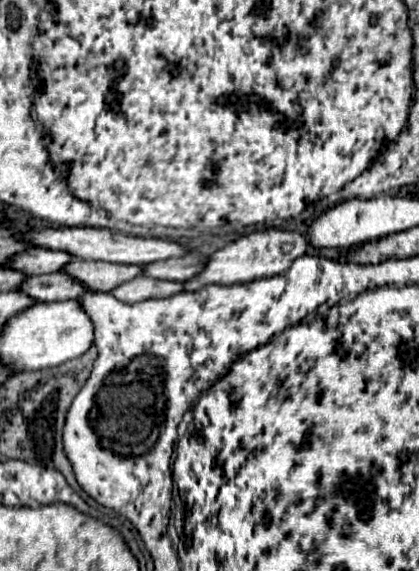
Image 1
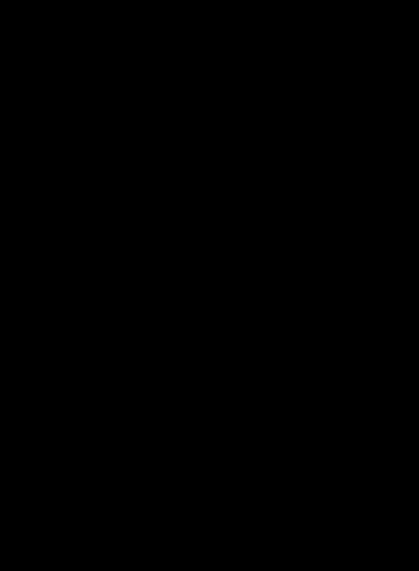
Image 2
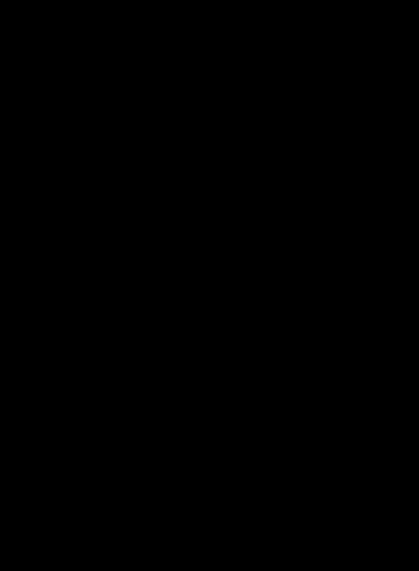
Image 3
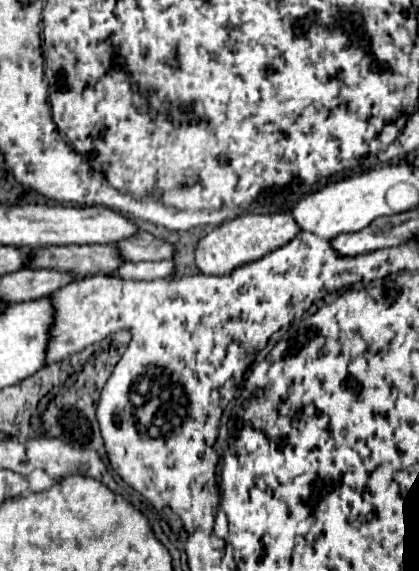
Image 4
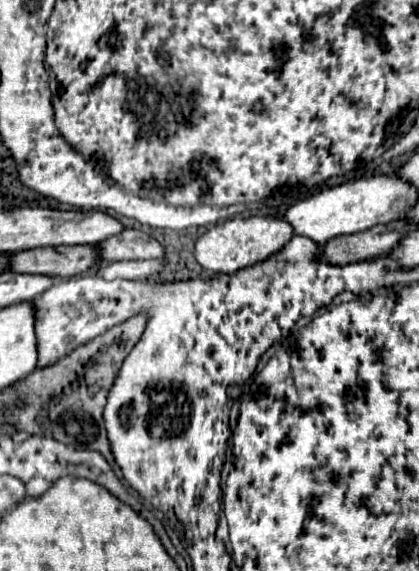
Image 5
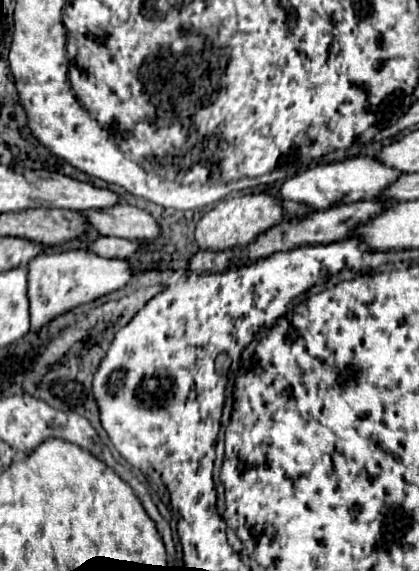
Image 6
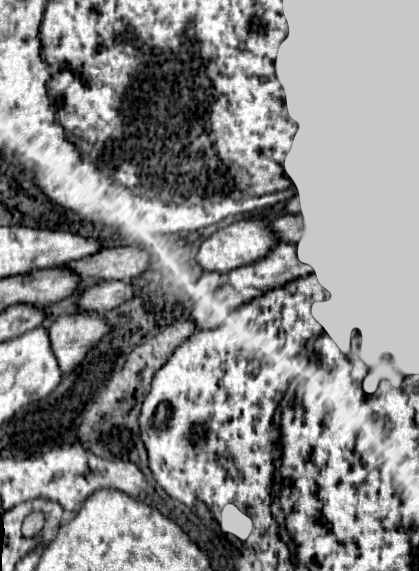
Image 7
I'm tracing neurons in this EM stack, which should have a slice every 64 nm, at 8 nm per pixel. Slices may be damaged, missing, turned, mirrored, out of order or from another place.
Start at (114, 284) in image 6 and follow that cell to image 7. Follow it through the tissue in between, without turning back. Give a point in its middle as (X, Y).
(71, 336)

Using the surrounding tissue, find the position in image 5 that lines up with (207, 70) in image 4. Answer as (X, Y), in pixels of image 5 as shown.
(200, 68)

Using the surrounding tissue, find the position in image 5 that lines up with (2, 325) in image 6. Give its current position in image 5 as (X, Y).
(8, 363)

